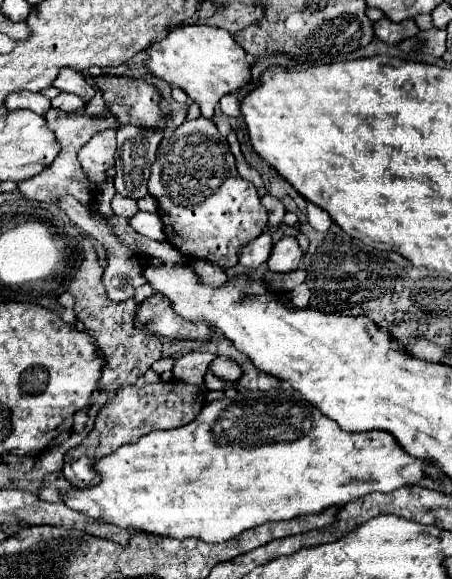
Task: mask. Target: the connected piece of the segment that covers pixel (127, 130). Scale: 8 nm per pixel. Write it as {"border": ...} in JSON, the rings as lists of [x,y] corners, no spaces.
{"border":[[[121,125],[117,129],[117,163],[115,163],[115,189],[129,199],[141,199],[147,195],[147,181],[149,181],[149,169],[155,163],[157,147],[163,139],[161,129],[147,129],[137,125]]]}

